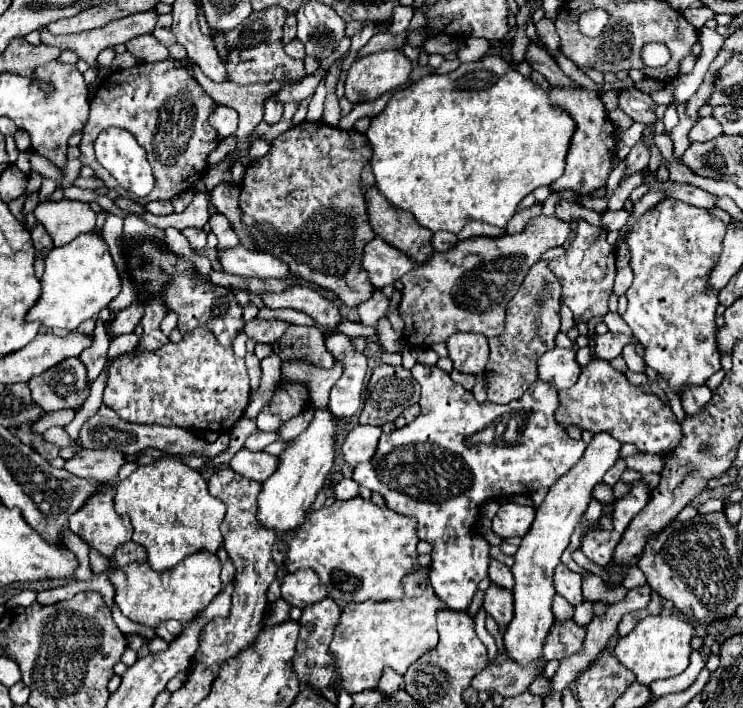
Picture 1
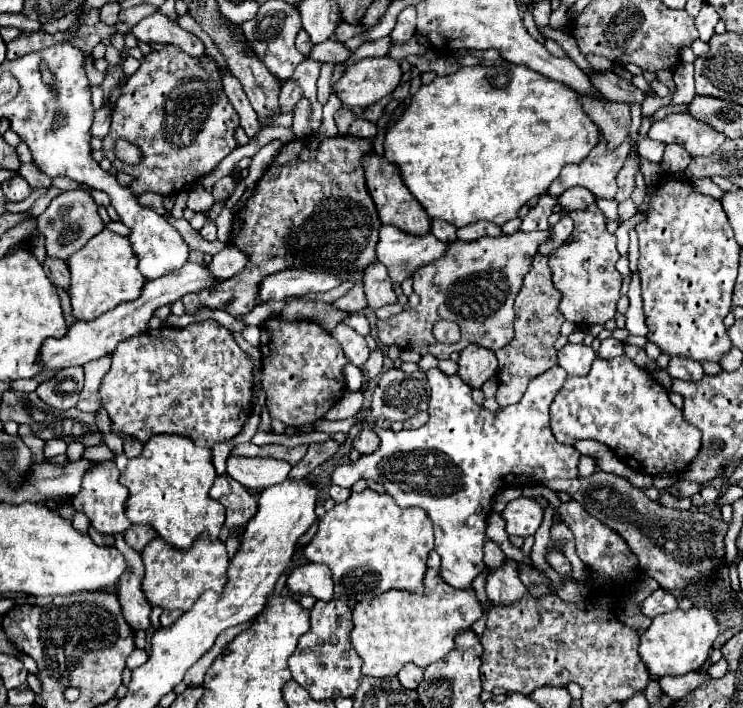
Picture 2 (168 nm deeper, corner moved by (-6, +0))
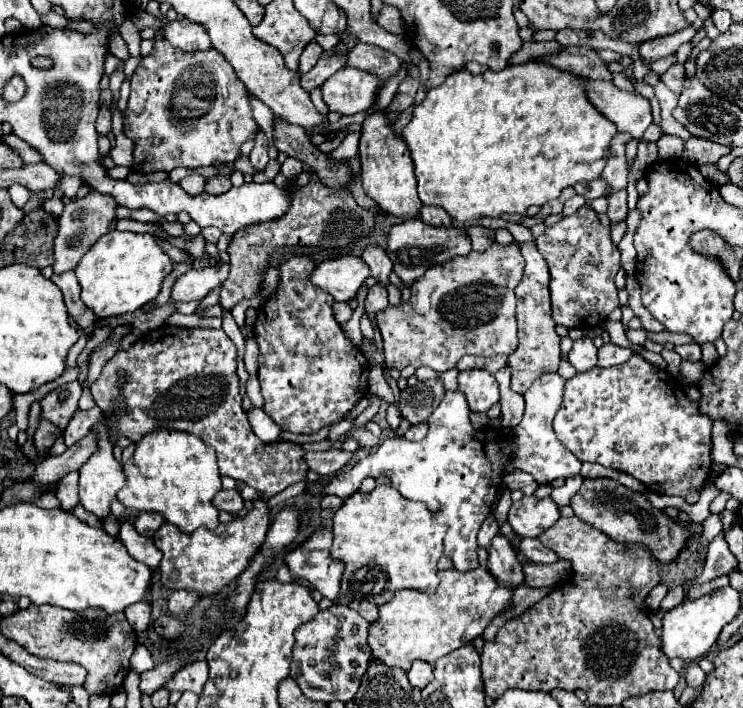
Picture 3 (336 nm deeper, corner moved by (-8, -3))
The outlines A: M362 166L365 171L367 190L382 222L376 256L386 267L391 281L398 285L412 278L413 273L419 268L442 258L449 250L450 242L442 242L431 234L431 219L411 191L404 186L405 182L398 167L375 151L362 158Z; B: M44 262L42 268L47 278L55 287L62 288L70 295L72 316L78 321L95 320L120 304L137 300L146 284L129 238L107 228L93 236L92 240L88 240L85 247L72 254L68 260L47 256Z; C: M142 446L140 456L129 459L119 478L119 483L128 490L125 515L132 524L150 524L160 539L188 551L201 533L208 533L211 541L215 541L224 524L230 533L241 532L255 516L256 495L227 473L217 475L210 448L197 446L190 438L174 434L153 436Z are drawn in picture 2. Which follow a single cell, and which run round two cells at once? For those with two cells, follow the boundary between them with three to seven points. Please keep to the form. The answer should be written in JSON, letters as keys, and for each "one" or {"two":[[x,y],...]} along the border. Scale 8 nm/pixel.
{"A":{"two":[[382,225],[390,224],[410,234],[417,235],[426,234],[430,231]]},"B":{"two":[[66,260],[69,270],[70,294]]},"C":{"two":[[218,475],[212,481],[208,489],[208,495],[218,501],[224,508],[224,523]]}}

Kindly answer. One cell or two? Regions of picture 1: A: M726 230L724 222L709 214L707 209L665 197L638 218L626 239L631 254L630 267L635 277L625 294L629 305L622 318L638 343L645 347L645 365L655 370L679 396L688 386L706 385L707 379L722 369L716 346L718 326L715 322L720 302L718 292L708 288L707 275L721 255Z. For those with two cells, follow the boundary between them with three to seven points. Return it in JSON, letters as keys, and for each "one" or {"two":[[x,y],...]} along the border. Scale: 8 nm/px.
{"A":"one"}

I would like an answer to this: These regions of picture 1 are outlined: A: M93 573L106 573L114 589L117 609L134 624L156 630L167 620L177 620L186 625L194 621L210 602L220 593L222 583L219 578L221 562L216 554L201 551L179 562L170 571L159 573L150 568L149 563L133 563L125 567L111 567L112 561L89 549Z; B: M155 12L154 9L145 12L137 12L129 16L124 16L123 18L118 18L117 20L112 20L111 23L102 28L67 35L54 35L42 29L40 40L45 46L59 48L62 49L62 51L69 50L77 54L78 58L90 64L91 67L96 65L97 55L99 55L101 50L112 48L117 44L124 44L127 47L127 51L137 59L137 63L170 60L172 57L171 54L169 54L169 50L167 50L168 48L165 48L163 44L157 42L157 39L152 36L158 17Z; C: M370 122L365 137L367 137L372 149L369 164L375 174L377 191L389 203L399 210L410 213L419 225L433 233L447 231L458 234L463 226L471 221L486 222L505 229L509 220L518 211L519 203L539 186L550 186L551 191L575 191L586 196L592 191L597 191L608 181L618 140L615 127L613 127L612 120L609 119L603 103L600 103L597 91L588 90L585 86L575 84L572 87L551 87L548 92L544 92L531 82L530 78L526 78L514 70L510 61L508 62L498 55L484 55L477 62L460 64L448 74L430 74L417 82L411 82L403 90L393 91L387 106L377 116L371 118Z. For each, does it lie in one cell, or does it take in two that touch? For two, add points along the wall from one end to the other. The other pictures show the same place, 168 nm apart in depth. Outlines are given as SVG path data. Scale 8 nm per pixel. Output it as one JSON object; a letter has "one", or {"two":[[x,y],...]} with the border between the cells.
{"A":"one","B":{"two":[[151,34],[139,34],[124,44]]},"C":{"two":[[548,92],[548,99],[564,111],[575,125],[566,149],[562,174],[549,185]]}}

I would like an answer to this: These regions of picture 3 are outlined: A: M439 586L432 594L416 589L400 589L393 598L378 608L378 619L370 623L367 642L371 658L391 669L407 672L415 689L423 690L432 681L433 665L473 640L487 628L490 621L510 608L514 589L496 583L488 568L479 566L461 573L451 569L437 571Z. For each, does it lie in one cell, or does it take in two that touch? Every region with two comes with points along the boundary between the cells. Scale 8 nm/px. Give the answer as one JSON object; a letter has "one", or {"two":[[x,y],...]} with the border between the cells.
{"A":{"two":[[431,666],[426,661],[416,659],[411,664],[408,672]]}}

